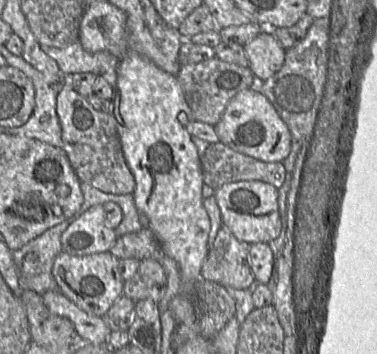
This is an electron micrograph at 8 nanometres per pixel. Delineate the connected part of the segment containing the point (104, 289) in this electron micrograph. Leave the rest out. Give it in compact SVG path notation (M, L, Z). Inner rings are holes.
M66 251L59 253L53 264L52 275L59 290L85 312L104 316L123 294L124 280L119 269L119 259L107 252L76 256Z

